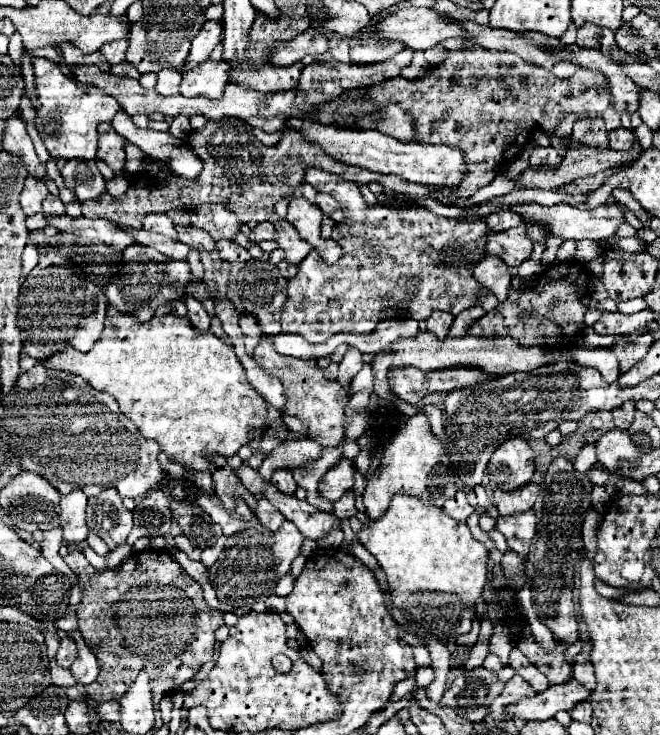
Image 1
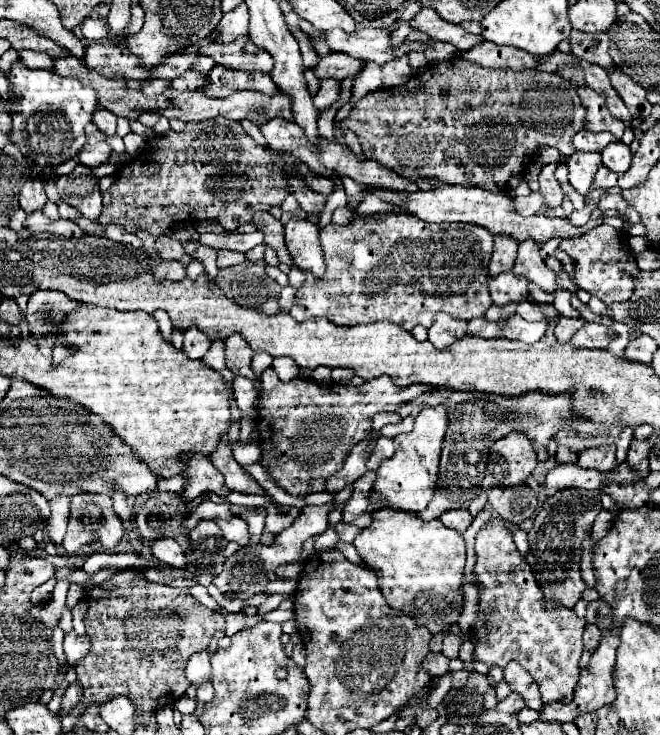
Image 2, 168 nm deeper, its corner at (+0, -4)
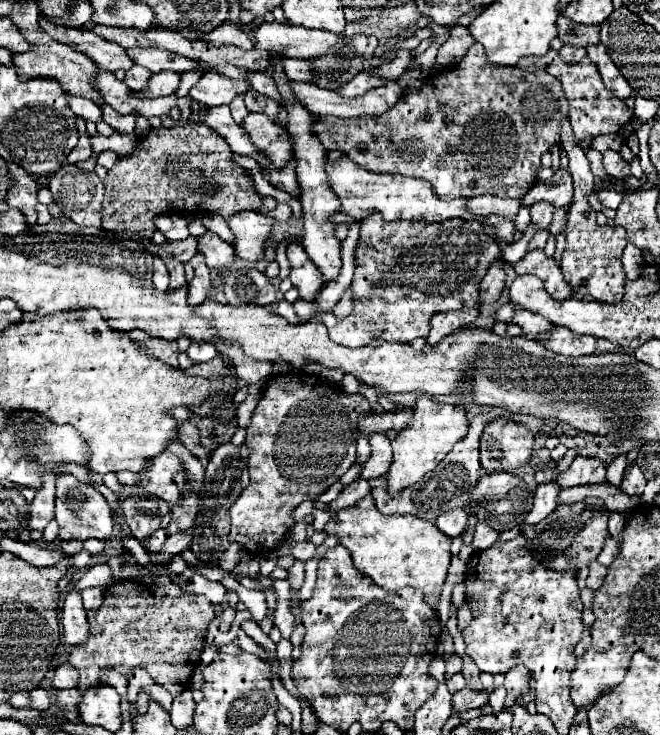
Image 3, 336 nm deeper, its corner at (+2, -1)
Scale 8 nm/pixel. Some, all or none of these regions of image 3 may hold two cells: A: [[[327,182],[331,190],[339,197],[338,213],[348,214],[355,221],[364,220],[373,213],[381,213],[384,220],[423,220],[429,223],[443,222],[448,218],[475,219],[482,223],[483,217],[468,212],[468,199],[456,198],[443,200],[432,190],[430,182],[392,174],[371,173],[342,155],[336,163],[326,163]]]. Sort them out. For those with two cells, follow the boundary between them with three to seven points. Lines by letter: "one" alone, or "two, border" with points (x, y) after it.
A: one

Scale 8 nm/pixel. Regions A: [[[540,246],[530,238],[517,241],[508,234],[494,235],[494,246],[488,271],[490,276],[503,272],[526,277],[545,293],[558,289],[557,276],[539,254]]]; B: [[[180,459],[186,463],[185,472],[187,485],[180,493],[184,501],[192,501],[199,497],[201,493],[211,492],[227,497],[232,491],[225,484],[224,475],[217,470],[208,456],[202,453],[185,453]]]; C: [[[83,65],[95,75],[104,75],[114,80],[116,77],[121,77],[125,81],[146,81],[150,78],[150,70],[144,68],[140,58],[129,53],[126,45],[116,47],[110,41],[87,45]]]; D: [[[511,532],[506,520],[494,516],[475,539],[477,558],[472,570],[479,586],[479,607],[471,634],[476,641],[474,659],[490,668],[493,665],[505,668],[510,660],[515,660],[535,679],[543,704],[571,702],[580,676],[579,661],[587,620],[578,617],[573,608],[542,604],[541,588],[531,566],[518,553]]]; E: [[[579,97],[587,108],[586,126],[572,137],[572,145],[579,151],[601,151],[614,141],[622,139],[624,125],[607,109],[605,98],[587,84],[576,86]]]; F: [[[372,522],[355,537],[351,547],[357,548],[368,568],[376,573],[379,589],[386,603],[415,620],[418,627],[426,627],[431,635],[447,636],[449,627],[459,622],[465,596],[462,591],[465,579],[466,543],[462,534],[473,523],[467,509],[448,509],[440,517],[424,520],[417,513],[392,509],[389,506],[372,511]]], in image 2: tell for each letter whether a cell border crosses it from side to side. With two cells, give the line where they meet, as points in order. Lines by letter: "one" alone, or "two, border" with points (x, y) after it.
A: two, border (520, 241), (517, 244), (516, 255), (510, 271)
B: one
C: one
D: one
E: two, border (584, 129), (606, 130), (618, 139)
F: two, border (438, 518), (447, 526), (458, 529), (462, 533)

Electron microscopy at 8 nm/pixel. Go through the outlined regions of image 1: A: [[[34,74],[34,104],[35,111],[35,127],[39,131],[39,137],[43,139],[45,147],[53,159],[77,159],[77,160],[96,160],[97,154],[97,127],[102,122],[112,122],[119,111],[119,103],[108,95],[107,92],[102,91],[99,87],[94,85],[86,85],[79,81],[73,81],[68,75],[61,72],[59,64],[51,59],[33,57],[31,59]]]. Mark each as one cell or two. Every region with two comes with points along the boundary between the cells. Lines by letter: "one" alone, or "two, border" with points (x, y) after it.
A: one

